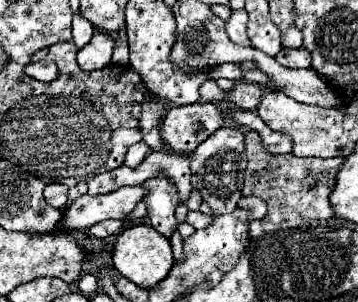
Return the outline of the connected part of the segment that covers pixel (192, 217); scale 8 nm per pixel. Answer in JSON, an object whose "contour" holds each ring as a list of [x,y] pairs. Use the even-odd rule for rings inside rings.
{"contour":[[[187,212],[187,220],[185,222],[189,222],[193,228],[205,228],[205,226],[209,226],[209,222],[213,220],[213,216],[205,216],[205,214],[201,214],[201,212]]]}

